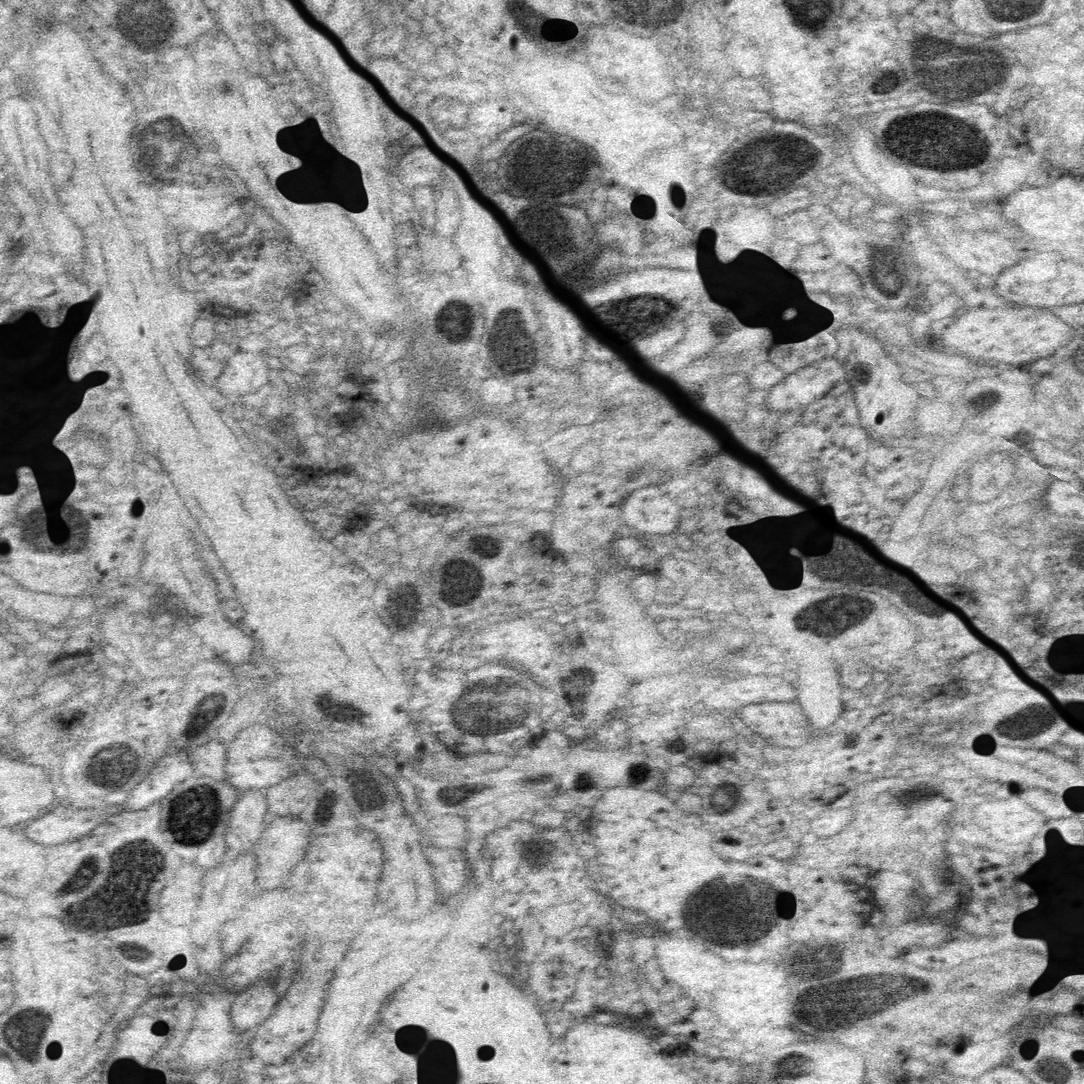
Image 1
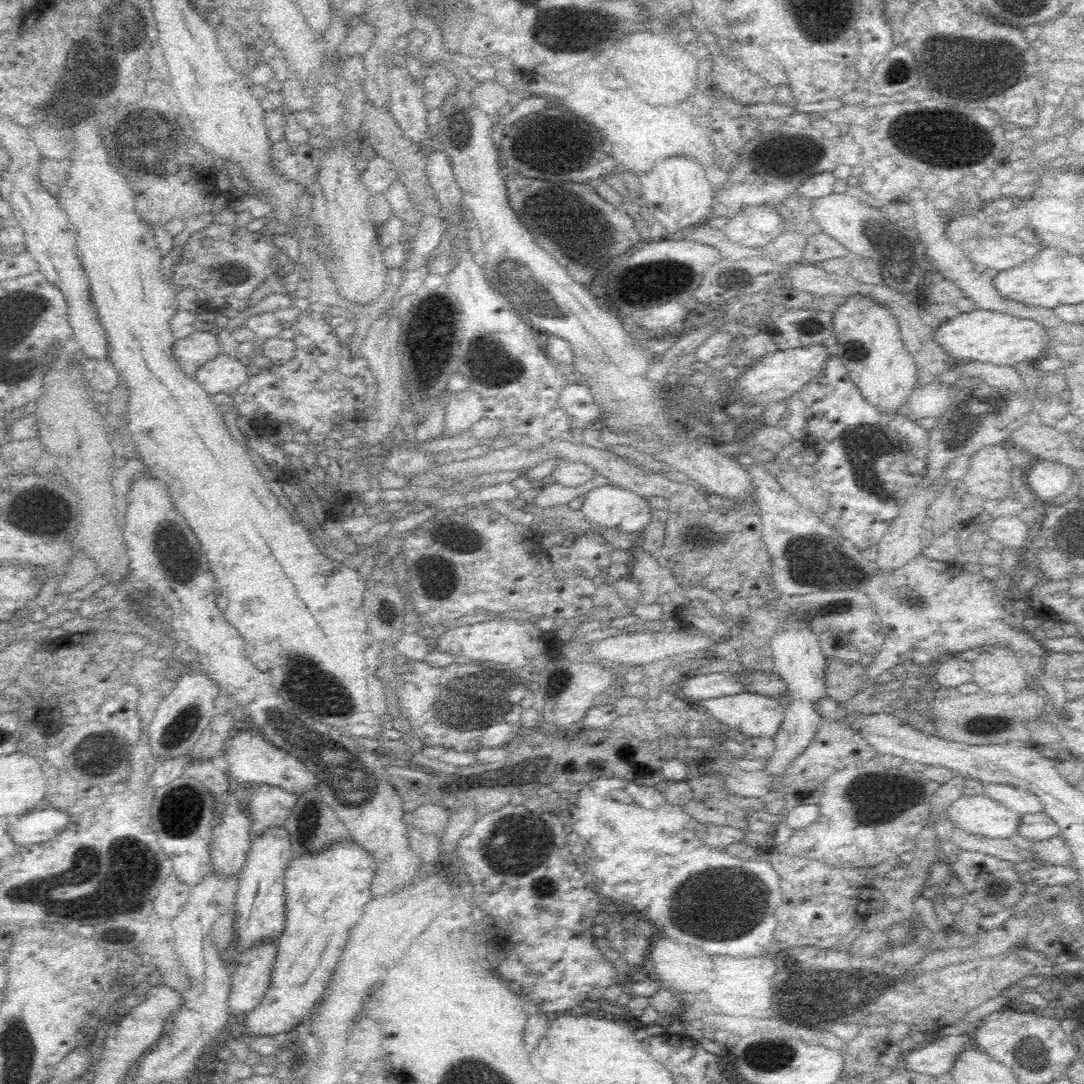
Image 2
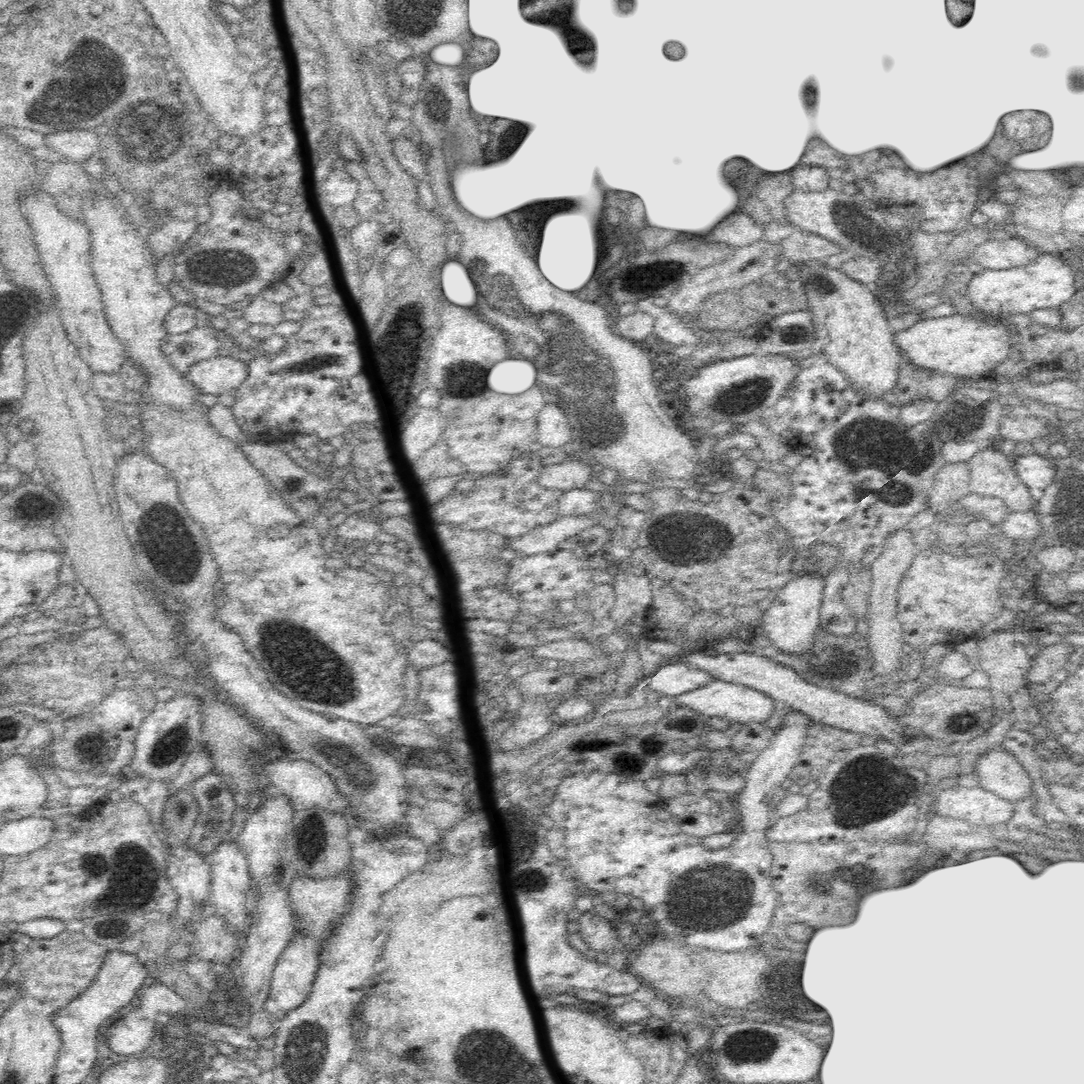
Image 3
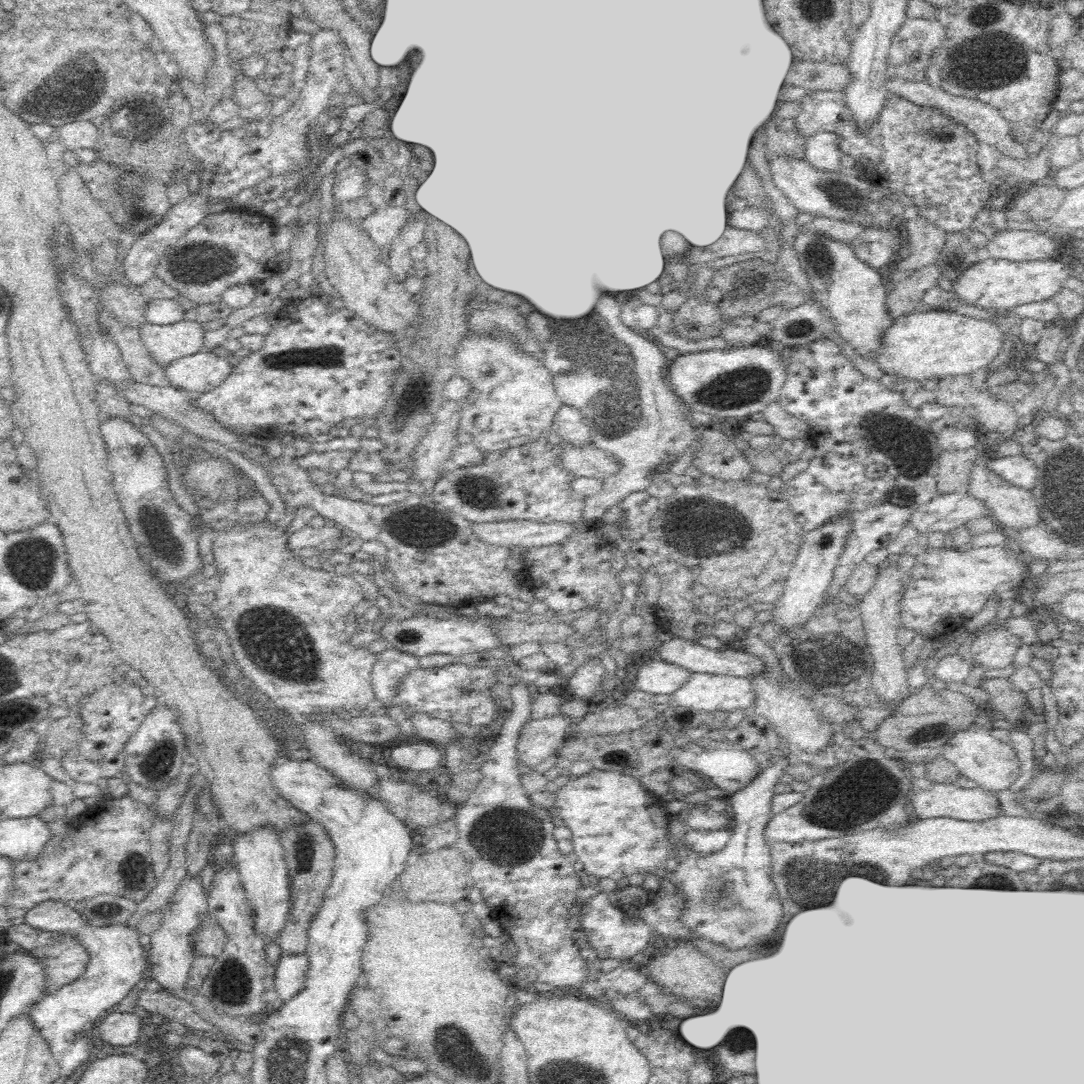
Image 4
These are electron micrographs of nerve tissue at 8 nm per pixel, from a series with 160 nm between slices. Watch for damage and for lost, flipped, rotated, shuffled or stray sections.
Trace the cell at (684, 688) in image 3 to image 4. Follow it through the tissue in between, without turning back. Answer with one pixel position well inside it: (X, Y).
(655, 677)

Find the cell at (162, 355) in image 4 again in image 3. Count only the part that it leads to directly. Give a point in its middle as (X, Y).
(184, 350)

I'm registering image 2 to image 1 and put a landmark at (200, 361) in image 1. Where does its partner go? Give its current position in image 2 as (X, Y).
(187, 359)

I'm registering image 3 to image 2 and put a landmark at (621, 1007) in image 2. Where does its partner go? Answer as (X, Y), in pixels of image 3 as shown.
(606, 1007)

